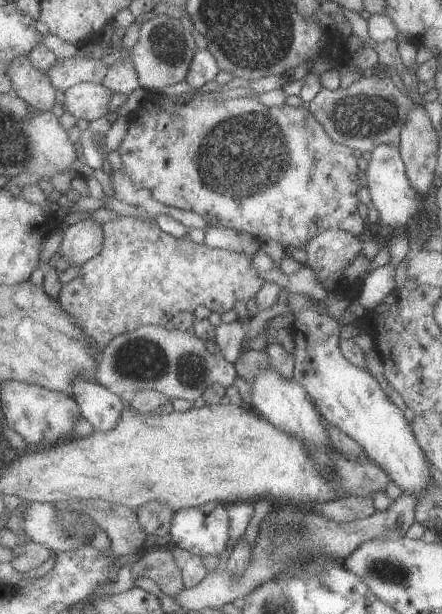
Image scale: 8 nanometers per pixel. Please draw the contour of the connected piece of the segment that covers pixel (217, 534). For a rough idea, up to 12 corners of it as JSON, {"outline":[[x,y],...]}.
{"outline":[[222,505],[207,515],[181,509],[171,543],[195,556],[217,556],[229,545]]}

